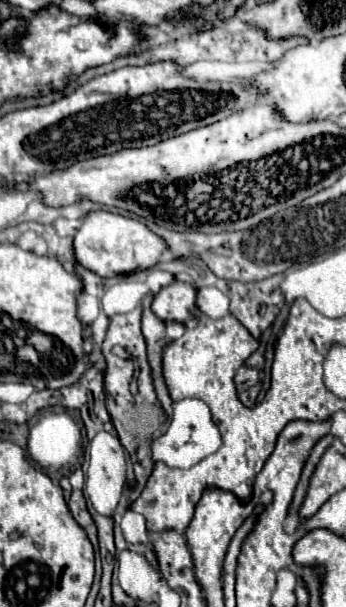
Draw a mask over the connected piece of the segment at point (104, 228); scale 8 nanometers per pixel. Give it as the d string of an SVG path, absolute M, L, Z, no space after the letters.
M90 211L84 215L82 225L74 235L74 257L84 269L100 275L100 277L116 277L128 275L136 269L150 269L158 263L166 243L152 233L144 223L122 217L110 211Z

